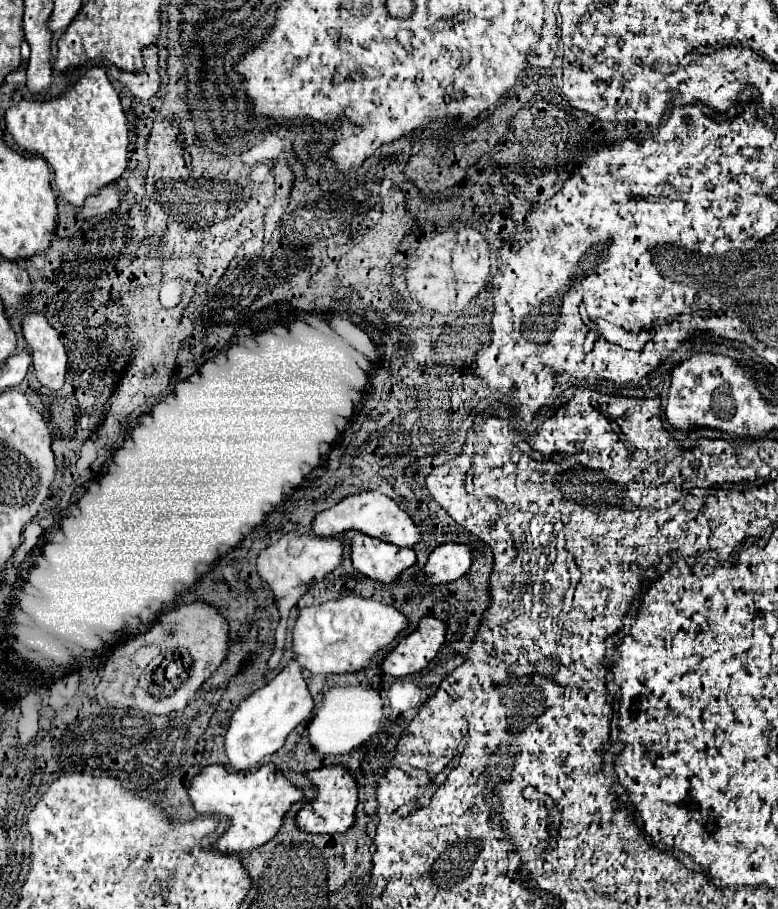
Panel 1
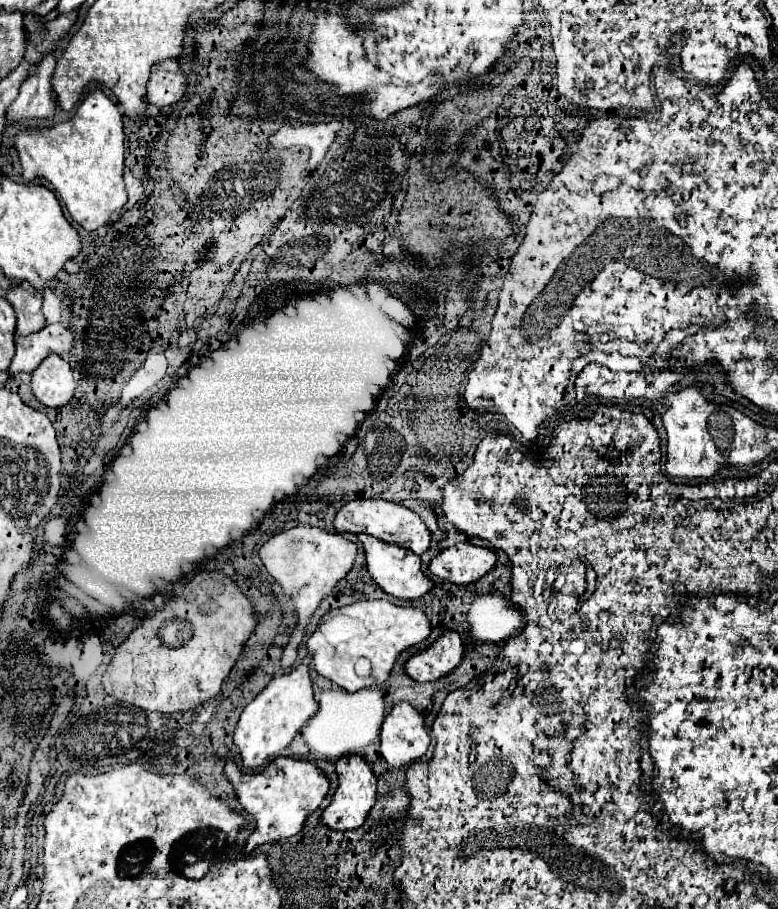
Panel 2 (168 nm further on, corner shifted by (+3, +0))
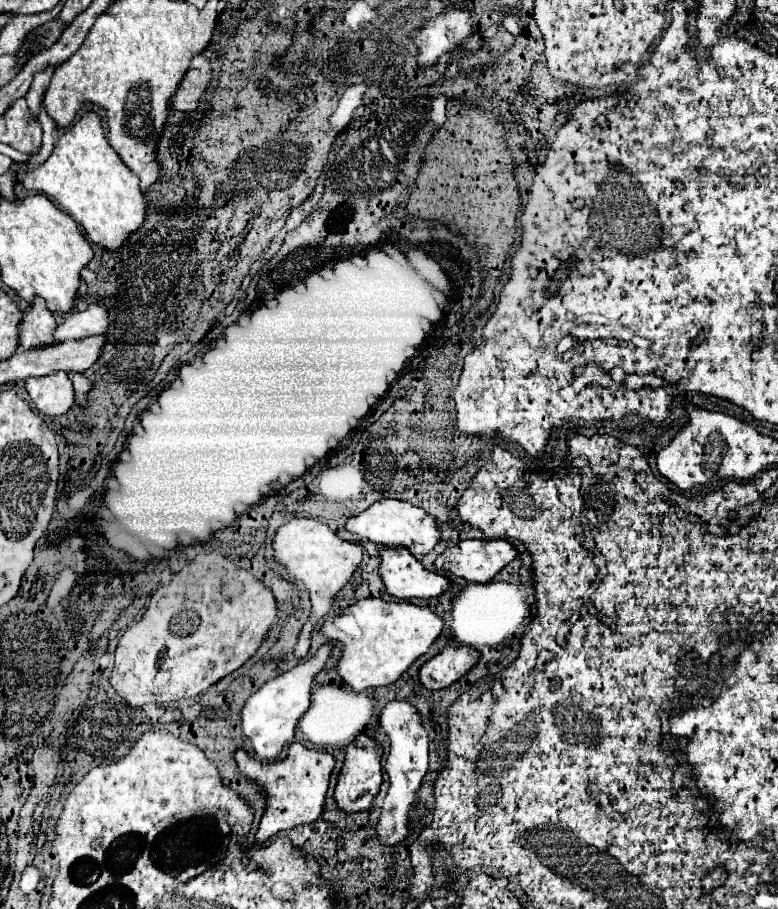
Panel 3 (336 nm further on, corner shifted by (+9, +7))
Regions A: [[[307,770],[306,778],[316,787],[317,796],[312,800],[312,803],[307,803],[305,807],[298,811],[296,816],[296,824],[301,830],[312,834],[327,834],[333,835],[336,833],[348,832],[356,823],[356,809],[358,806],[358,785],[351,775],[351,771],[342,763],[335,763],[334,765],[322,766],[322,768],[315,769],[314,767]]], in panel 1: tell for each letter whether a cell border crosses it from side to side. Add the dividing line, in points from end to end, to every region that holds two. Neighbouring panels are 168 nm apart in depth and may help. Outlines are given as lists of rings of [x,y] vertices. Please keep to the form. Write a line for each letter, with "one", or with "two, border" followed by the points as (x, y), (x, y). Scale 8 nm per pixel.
A: one

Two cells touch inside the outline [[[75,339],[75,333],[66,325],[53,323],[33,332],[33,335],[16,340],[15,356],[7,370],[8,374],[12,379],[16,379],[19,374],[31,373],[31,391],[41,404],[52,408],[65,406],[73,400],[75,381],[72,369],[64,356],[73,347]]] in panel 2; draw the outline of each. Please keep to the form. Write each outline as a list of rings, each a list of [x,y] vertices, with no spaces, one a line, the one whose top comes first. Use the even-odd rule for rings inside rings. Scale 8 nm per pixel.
[[[53,323],[33,332],[33,335],[16,340],[15,356],[7,370],[8,374],[16,379],[19,374],[32,373],[50,352],[67,355],[75,339],[75,333],[66,325]]]
[[[50,352],[31,376],[31,391],[41,404],[56,408],[73,400],[75,381],[63,355]]]

